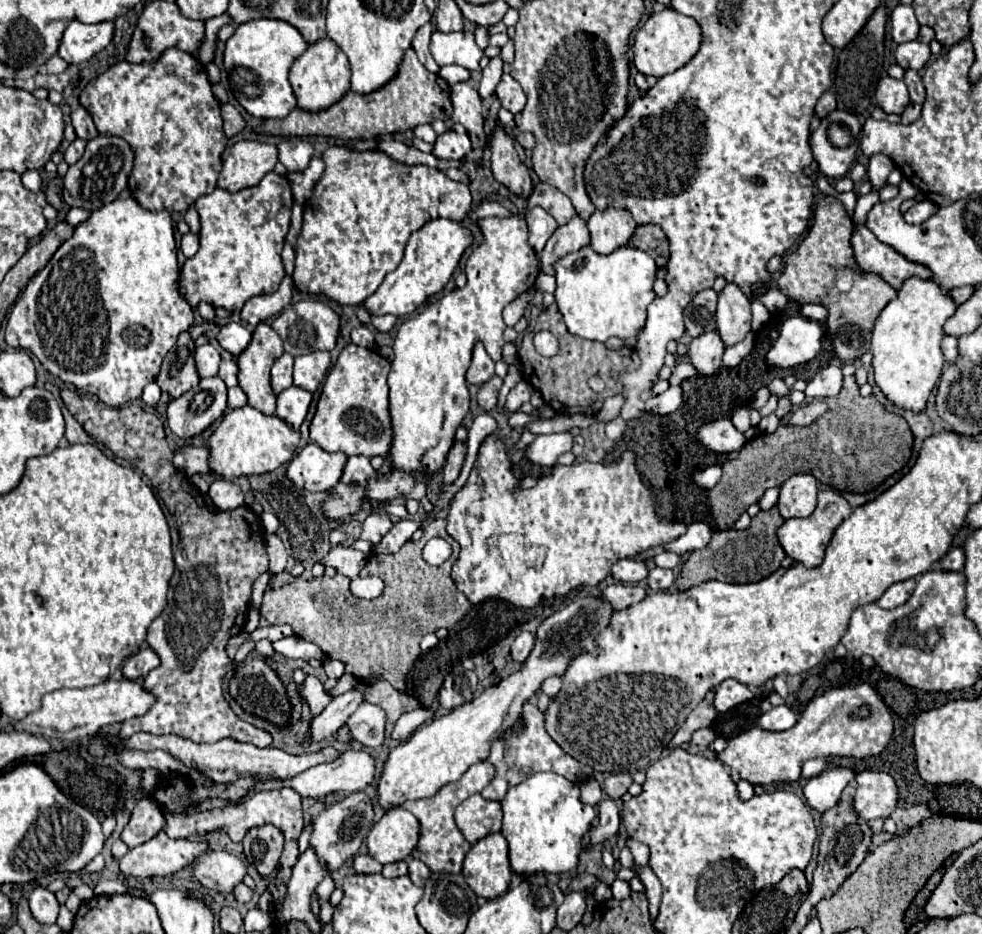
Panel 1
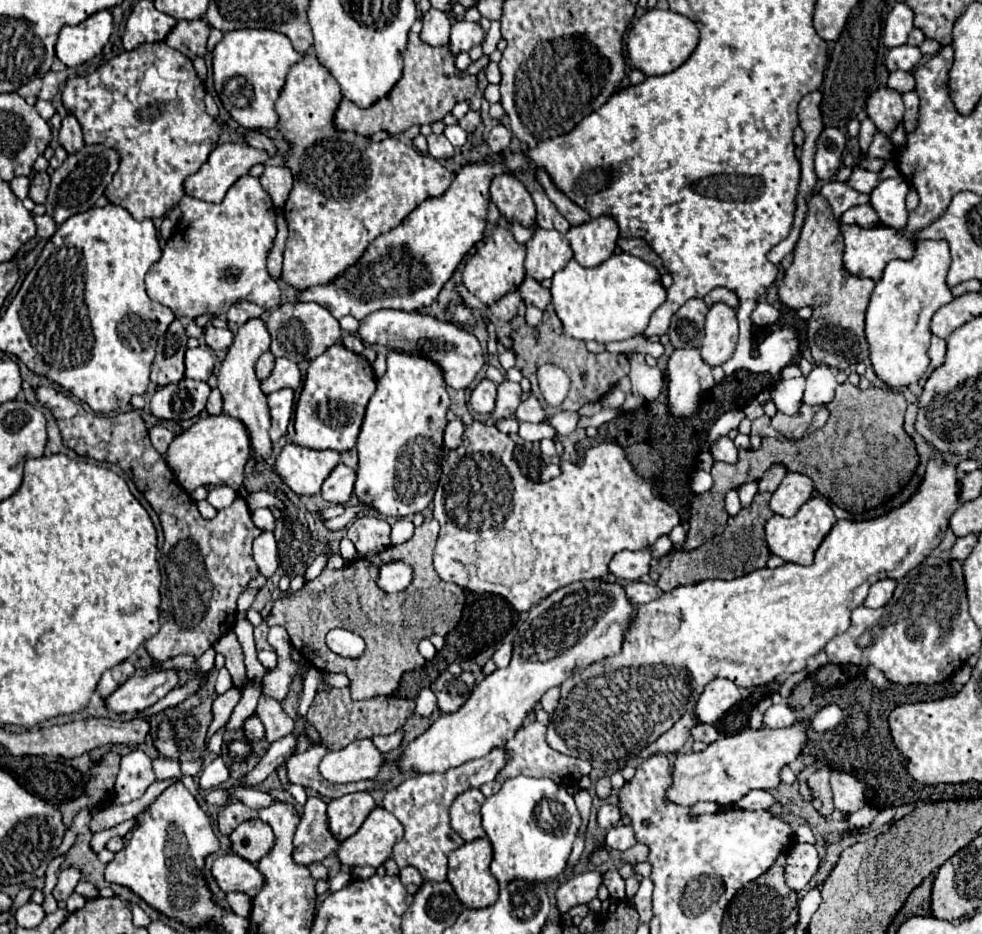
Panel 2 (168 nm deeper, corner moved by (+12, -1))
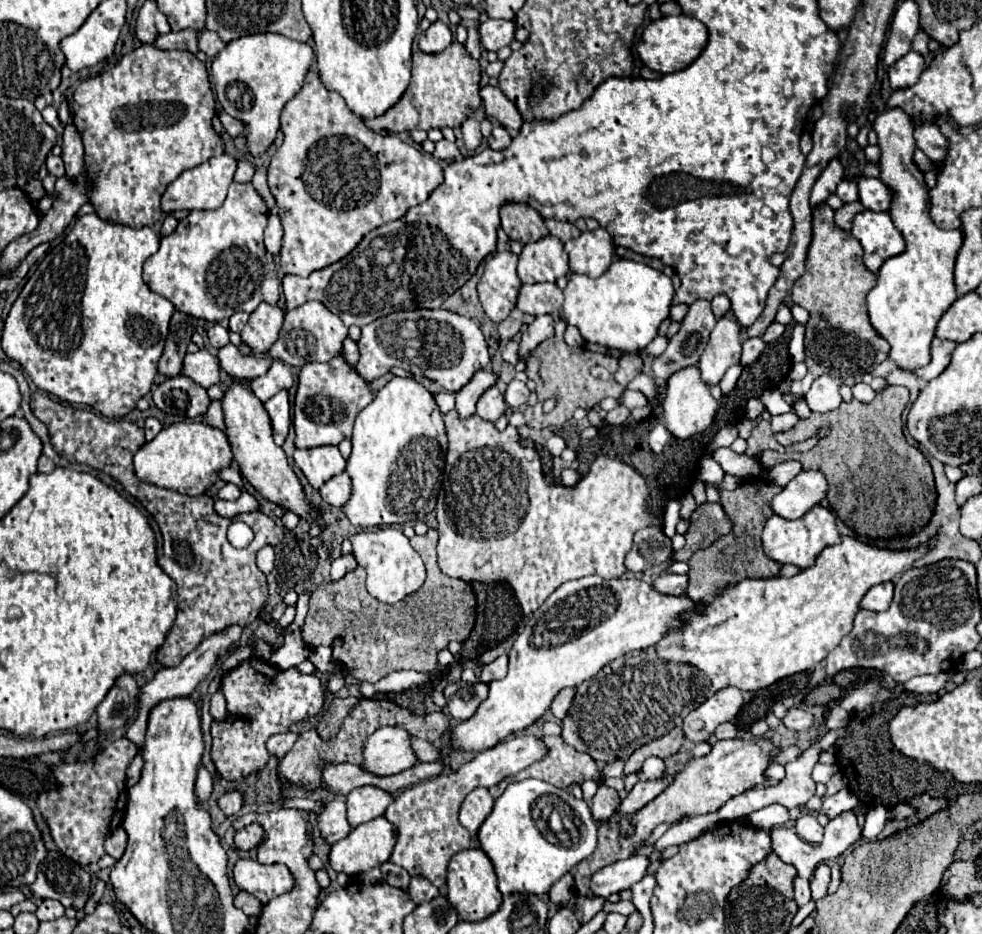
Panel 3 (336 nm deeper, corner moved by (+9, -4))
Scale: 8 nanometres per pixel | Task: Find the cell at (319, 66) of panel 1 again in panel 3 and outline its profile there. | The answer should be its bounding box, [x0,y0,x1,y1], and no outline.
[268,69,444,277]

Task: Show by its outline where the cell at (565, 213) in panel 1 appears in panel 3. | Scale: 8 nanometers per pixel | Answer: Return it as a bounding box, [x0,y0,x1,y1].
[546,219,578,243]

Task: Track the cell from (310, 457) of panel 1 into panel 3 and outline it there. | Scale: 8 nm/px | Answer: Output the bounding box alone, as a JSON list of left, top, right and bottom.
[294,445,346,489]

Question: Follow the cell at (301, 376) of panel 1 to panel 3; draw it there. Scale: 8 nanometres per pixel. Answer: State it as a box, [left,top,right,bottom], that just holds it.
[252,361,294,403]

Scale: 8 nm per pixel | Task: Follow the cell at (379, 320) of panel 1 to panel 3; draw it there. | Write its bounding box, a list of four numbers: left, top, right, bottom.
[356,309,490,393]

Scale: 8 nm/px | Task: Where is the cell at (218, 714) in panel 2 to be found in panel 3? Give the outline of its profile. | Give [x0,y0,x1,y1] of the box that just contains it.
[195,764,213,802]

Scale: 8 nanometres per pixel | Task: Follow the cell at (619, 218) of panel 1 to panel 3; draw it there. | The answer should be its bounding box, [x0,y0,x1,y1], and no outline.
[564,227,614,277]

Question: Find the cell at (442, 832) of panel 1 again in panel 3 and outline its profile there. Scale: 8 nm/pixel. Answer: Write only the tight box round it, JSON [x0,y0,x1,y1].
[384,735,544,889]

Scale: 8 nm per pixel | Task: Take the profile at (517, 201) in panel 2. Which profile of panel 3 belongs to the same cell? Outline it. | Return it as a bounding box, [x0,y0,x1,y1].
[500,203,548,245]

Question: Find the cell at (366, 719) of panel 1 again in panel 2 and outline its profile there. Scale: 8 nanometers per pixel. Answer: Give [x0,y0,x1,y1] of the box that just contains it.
[373,728,405,752]

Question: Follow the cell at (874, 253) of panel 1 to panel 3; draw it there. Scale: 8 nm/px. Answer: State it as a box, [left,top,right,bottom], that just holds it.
[852,211,906,273]

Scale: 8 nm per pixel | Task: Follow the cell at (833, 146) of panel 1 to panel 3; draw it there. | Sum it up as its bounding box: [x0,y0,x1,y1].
[810,159,844,207]

